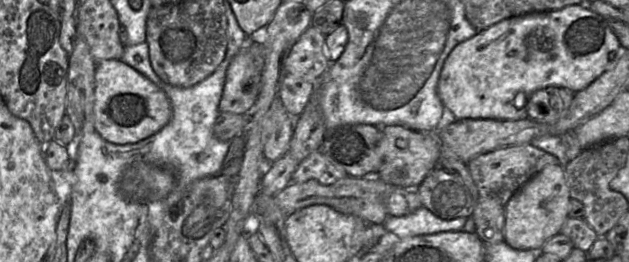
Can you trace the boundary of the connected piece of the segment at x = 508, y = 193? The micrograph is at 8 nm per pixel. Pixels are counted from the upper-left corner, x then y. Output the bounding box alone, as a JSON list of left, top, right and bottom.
[467,143,560,244]

